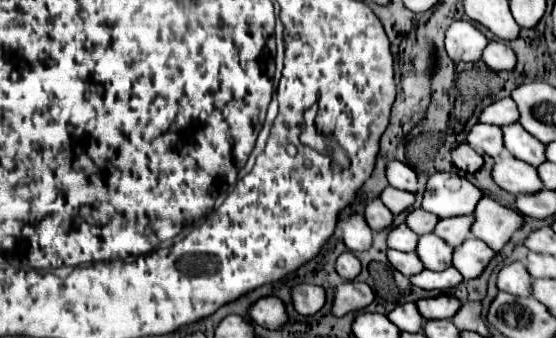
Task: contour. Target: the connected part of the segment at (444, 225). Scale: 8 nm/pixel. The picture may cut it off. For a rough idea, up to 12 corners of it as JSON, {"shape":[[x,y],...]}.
{"shape":[[473,216],[437,222],[433,234],[451,248],[469,236]]}

